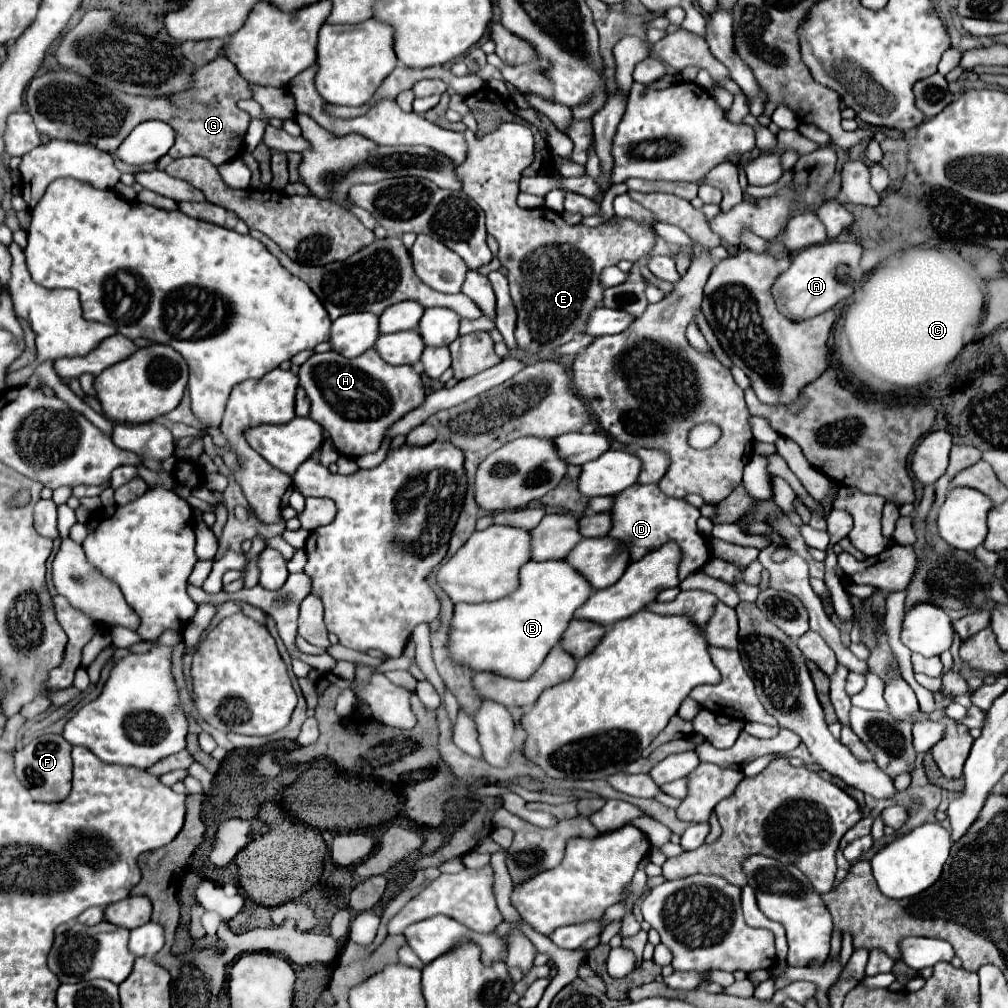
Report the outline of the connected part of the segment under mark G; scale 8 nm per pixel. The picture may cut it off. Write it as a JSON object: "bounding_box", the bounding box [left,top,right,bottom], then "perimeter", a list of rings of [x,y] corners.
{"bounding_box":[25,55,251,165],"perimeter":[[[221,55],[205,67],[199,67],[193,75],[193,89],[177,93],[173,103],[169,99],[145,99],[123,91],[109,91],[107,87],[65,69],[47,71],[35,77],[25,93],[25,105],[29,105],[35,127],[39,133],[53,139],[91,143],[113,153],[137,123],[145,119],[161,119],[177,133],[173,153],[169,153],[173,159],[199,155],[213,165],[227,163],[229,159],[239,157],[245,149],[249,115],[237,107],[239,99],[251,99],[249,83],[237,73],[235,65]]]}

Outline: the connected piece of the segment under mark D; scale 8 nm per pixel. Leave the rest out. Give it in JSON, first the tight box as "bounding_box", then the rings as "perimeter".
{"bounding_box":[611,485,709,581],"perimeter":[[[631,485],[623,493],[615,495],[613,505],[613,529],[611,537],[621,539],[629,551],[631,561],[639,561],[649,551],[657,549],[659,545],[665,545],[667,541],[677,541],[683,551],[683,561],[679,565],[681,581],[689,577],[691,573],[699,571],[709,561],[709,545],[707,541],[697,533],[697,519],[701,517],[699,509],[689,505],[683,499],[671,499],[659,491],[657,485]]]}

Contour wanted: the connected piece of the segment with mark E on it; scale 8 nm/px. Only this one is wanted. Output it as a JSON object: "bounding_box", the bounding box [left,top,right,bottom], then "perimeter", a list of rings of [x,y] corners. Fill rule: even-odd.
{"bounding_box":[457,123,655,357],"perimeter":[[[503,123],[497,131],[487,133],[485,137],[475,137],[465,129],[467,139],[467,157],[463,165],[457,167],[459,177],[463,179],[463,191],[485,211],[487,233],[493,235],[499,243],[499,261],[509,269],[509,287],[515,301],[519,319],[517,319],[517,343],[529,353],[549,357],[559,345],[569,343],[577,333],[587,325],[587,317],[597,303],[603,301],[605,287],[601,285],[601,271],[609,265],[617,265],[627,259],[631,263],[647,257],[655,245],[655,235],[649,227],[643,227],[631,219],[617,217],[617,223],[605,223],[599,227],[585,225],[567,225],[559,213],[551,209],[521,209],[515,201],[519,193],[519,177],[525,167],[533,163],[533,133],[523,123]]]}

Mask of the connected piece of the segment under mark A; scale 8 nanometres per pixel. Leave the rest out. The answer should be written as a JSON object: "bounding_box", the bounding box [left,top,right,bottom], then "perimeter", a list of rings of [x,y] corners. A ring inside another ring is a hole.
{"bounding_box":[773,241,863,321],"perimeter":[[[827,241],[827,243],[819,243],[819,245],[803,249],[793,259],[791,267],[775,281],[775,287],[773,287],[773,293],[779,301],[783,315],[793,321],[811,319],[827,309],[833,309],[841,299],[851,297],[855,289],[849,283],[839,281],[835,269],[839,265],[847,265],[853,271],[853,275],[857,273],[857,277],[861,279],[863,277],[859,267],[861,253],[863,253],[863,247],[859,243],[839,243],[839,241]]]}

